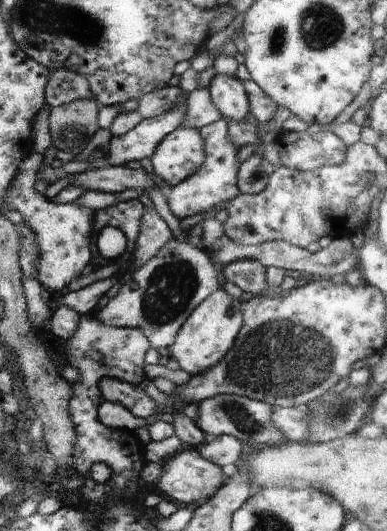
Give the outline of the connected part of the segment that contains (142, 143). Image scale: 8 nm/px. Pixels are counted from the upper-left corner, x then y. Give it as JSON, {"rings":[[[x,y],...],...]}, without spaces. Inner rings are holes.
{"rings":[[[183,88],[185,103],[168,114],[155,118],[144,118],[136,127],[121,136],[112,136],[110,148],[104,156],[111,166],[125,166],[130,161],[151,157],[162,138],[182,123],[187,112],[189,88]]]}

